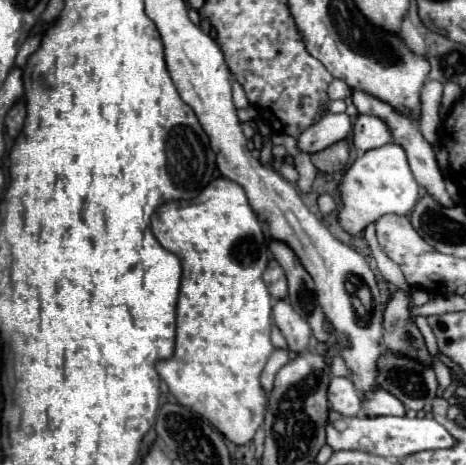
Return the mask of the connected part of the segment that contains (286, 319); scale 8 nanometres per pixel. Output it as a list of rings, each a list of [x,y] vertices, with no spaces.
[[[279,300],[273,308],[273,322],[279,326],[281,334],[287,340],[287,348],[295,354],[305,352],[309,346],[313,332],[309,330],[309,324],[293,310],[293,306],[287,300]]]

